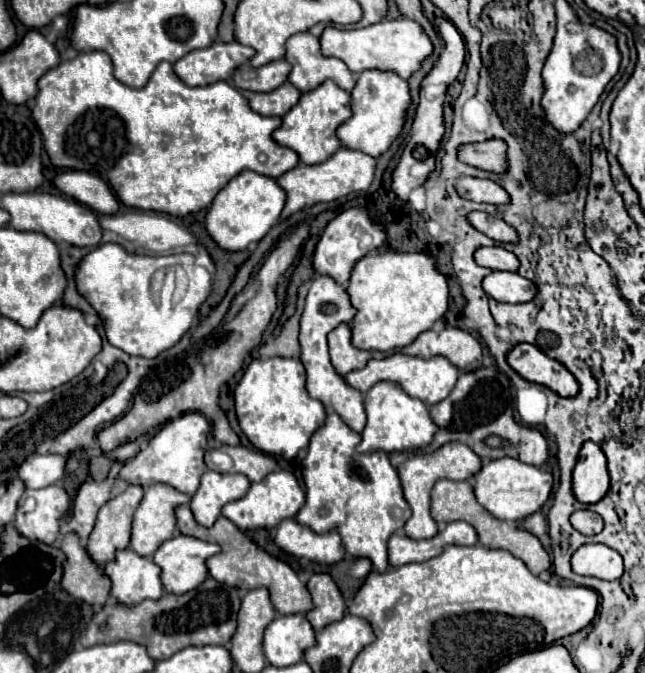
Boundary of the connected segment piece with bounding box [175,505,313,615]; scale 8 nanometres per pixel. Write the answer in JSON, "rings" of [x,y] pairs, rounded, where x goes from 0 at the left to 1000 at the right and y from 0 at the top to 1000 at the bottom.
{"rings":[[[278,750],[271,756],[271,765],[274,765],[274,783],[284,795],[293,795],[293,798],[302,798],[302,801],[312,801],[312,804],[333,804],[343,819],[330,828],[321,831],[321,845],[324,845],[324,854],[340,863],[340,866],[349,866],[355,872],[367,872],[367,860],[371,860],[371,872],[386,878],[386,875],[402,875],[402,872],[411,872],[420,884],[420,896],[426,902],[426,908],[433,914],[454,914],[454,911],[476,911],[485,905],[485,893],[482,893],[482,884],[476,878],[476,872],[464,863],[464,857],[457,854],[457,848],[414,825],[405,813],[398,813],[386,798],[380,798],[380,792],[374,792],[352,768],[340,768],[336,777],[330,783],[312,783],[302,771],[299,771],[299,762],[293,756],[293,750]]]}

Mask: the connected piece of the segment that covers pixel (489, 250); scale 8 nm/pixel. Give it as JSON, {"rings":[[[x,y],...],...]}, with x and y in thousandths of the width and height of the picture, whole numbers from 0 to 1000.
{"rings":[[[743,367],[736,373],[736,391],[774,403],[802,403],[805,397],[805,385],[780,367]]]}

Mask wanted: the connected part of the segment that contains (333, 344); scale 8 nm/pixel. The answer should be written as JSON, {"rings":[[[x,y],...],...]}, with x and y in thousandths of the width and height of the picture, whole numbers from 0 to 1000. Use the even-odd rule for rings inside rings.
{"rings":[[[532,480],[510,495],[510,527],[519,551],[526,557],[538,557],[547,548],[560,548],[569,542],[575,530],[594,530],[588,522],[560,522],[544,513],[544,489]]]}

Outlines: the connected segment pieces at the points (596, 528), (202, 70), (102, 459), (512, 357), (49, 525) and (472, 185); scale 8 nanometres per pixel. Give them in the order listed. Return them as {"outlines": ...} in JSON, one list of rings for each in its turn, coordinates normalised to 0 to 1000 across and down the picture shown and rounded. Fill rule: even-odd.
{"outlines":[[[[891,759],[885,765],[885,780],[904,792],[904,795],[922,795],[922,792],[932,792],[935,789],[935,771],[932,765],[919,762],[919,759]]],[[[371,61],[330,64],[281,85],[268,97],[268,105],[287,126],[309,129],[333,123],[336,117],[355,117],[355,111],[392,82],[395,76]]],[[[166,676],[141,679],[141,685],[138,685],[138,706],[141,706],[147,715],[160,715],[160,712],[166,712],[169,694],[172,694],[172,682],[169,682]]],[[[805,510],[786,525],[786,539],[817,566],[851,575],[870,590],[891,590],[898,581],[895,563],[876,548],[876,542],[851,533],[833,516]]],[[[76,721],[57,730],[42,727],[39,738],[54,741],[54,756],[36,762],[26,756],[23,762],[23,786],[51,804],[67,804],[82,810],[91,798],[91,774],[107,756],[107,736],[95,721]]],[[[718,263],[705,272],[709,287],[718,296],[740,299],[740,302],[764,302],[764,305],[786,305],[789,290],[780,278],[774,278],[761,266],[736,266],[736,263]]]]}

